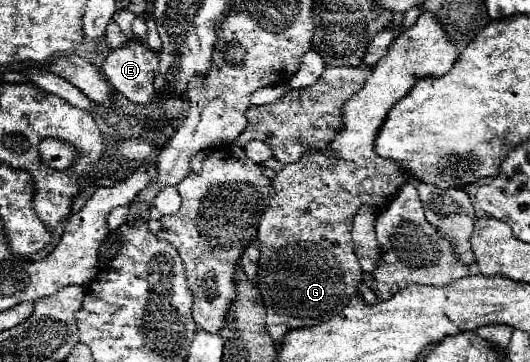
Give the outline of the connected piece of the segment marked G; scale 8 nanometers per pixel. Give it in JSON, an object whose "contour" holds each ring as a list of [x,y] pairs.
{"contour":[[[420,16],[412,28],[404,30],[390,44],[386,56],[372,68],[372,74],[366,80],[364,88],[344,104],[342,128],[328,144],[328,148],[322,152],[306,152],[300,160],[286,164],[272,180],[276,194],[270,198],[270,206],[262,214],[258,226],[260,270],[256,276],[256,284],[266,306],[266,328],[276,346],[282,344],[286,332],[294,328],[314,326],[322,318],[338,314],[342,310],[342,304],[360,294],[364,272],[360,268],[360,262],[356,260],[350,238],[354,216],[360,206],[370,206],[374,214],[382,214],[408,180],[408,172],[398,160],[388,160],[376,154],[374,140],[378,136],[378,130],[384,126],[390,108],[398,100],[402,100],[420,78],[430,74],[446,74],[456,60],[458,50],[454,48],[454,44],[450,44],[450,40],[446,40],[446,34],[442,32],[442,26],[438,26],[436,18]]]}

